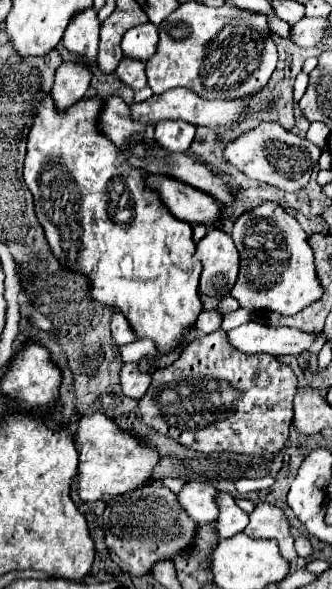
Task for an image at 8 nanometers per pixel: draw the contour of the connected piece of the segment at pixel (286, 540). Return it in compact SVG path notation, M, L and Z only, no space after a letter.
M257 503L253 513L249 515L249 525L245 527L245 535L255 539L275 539L279 543L281 555L289 561L297 559L297 551L293 545L291 523L285 517L283 509L273 503Z

